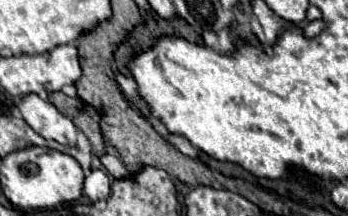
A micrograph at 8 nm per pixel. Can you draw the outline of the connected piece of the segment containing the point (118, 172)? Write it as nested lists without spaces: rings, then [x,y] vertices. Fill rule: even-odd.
[[[111,153],[103,155],[103,157],[101,157],[101,163],[105,165],[105,169],[109,171],[109,175],[111,175],[113,179],[125,179],[125,177],[131,175],[131,173],[127,171],[127,167],[125,167],[115,155],[111,155]]]

